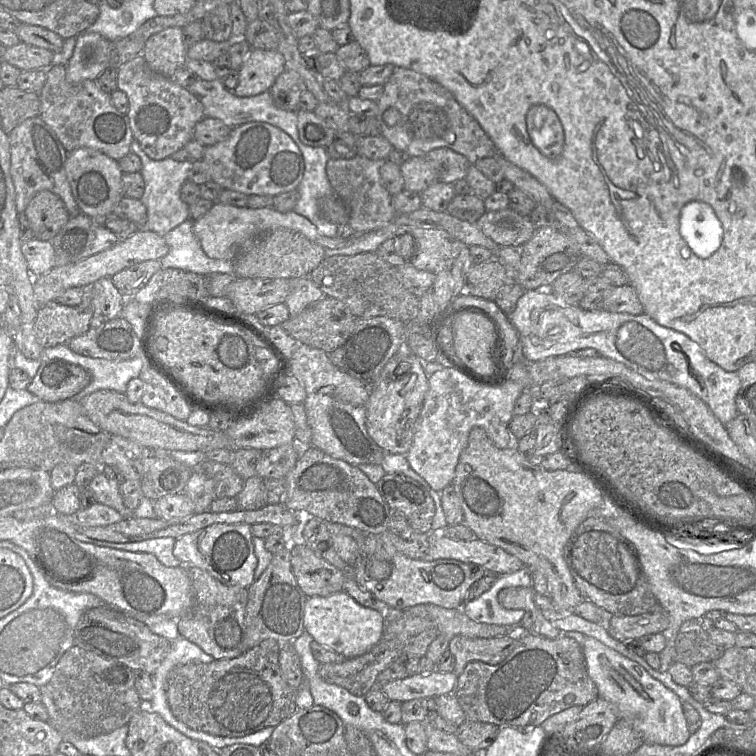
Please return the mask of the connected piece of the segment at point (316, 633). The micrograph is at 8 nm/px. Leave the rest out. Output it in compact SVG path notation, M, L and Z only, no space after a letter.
M344 591L326 597L309 597L304 607L304 627L318 644L343 655L346 659L368 653L383 635L384 618L376 610L357 603Z

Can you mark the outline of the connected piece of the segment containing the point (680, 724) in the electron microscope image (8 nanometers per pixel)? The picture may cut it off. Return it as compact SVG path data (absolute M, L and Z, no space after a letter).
M587 636L582 645L586 668L598 688L599 697L614 704L620 718L630 718L643 743L679 746L687 742L690 732L681 699L662 682L651 676L640 664Z

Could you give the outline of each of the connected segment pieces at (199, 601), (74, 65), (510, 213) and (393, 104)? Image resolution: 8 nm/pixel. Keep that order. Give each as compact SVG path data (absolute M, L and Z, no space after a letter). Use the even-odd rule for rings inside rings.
M195 566L187 567L187 570L193 597L192 606L177 619L180 637L193 642L215 660L239 657L247 651L245 615L248 589L226 586Z
M94 32L76 36L73 54L66 64L66 79L71 84L95 80L109 67L110 42Z
M510 207L498 211L486 211L476 224L499 246L523 245L536 230L529 216L521 215Z
M396 67L384 84L384 92L377 104L376 118L381 127L381 135L395 149L404 151L411 157L424 156L433 149L446 147L464 155L471 164L474 164L477 160L496 152L496 147L487 133L454 96L423 74ZM389 108L395 108L401 113L400 121L394 126L389 126L383 118Z

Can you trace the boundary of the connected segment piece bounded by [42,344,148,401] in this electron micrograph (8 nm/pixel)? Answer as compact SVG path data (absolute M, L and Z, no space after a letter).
M61 344L54 347L43 349L42 359L61 359L68 363L78 365L87 370L91 375L91 382L74 399L81 400L87 395L98 390L111 390L118 393L126 393L130 380L138 378L144 366L148 366L144 354L139 349L141 355L128 360L112 361L107 359L97 359L83 356L73 352L67 344Z

